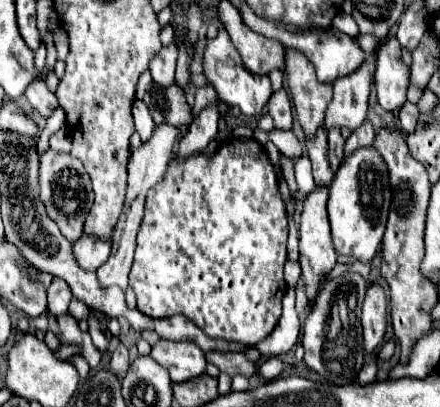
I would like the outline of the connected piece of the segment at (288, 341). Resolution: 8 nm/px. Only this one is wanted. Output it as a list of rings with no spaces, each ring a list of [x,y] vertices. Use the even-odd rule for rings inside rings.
[[[289,287],[283,297],[283,315],[279,319],[279,325],[275,325],[275,329],[263,341],[259,341],[255,349],[263,357],[283,355],[297,343],[299,329],[301,325],[299,325],[299,315],[295,311],[295,291],[293,287]]]

